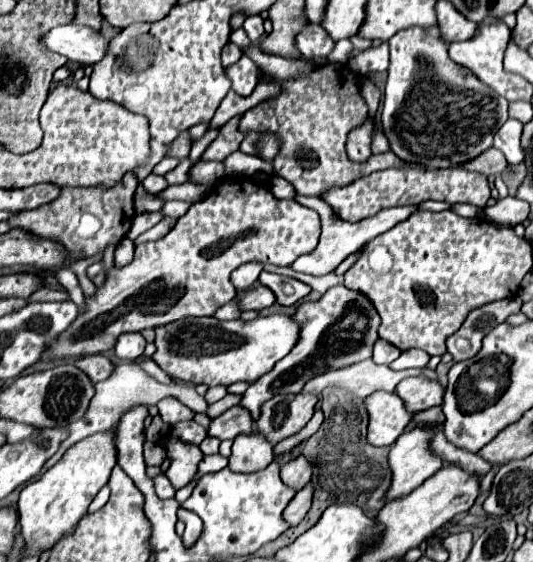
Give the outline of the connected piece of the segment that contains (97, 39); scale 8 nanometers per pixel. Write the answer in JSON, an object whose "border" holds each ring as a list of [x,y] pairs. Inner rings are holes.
{"border":[[[63,24],[63,26],[51,28],[47,34],[43,34],[41,44],[47,50],[63,54],[73,62],[95,64],[107,52],[109,40],[87,26]]]}

